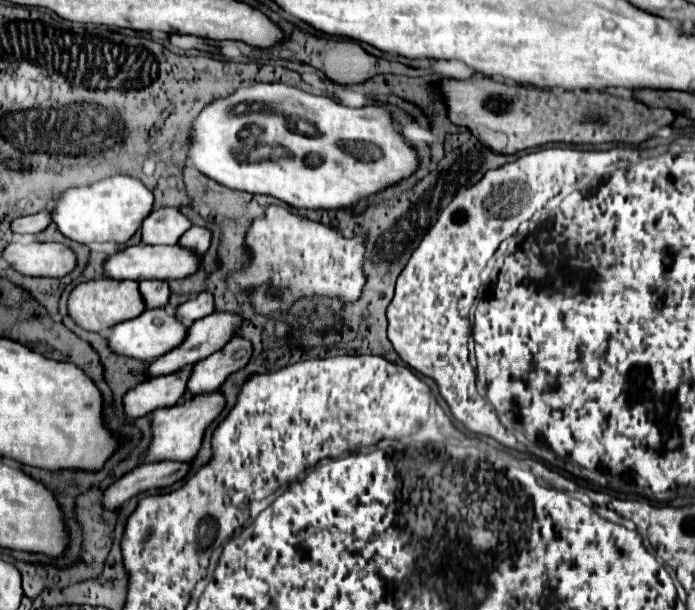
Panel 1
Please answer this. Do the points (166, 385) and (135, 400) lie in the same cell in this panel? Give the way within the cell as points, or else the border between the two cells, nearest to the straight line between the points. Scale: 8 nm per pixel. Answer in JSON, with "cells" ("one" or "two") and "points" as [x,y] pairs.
{"cells":"one","points":[[151,398]]}

